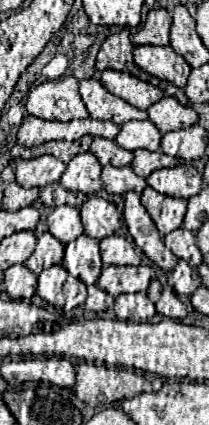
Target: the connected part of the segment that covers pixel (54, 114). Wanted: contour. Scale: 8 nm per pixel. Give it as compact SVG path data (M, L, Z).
M64 76L34 86L28 92L26 110L28 114L44 120L68 122L74 118L88 118L88 110L78 92L78 80L74 76Z

